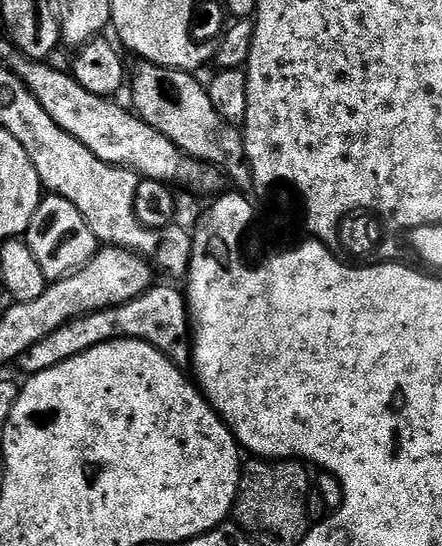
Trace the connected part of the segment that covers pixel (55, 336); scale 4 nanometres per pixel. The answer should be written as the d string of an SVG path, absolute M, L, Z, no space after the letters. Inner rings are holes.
M156 283L124 304L114 304L100 312L90 312L87 316L78 316L70 320L65 326L53 330L41 342L37 342L17 361L17 368L23 374L44 372L77 354L85 354L85 350L93 350L93 346L101 346L105 342L114 340L140 340L149 342L153 350L161 350L173 366L180 370L192 367L191 345L189 339L189 313L187 311L187 297L182 291L170 288L167 284Z

